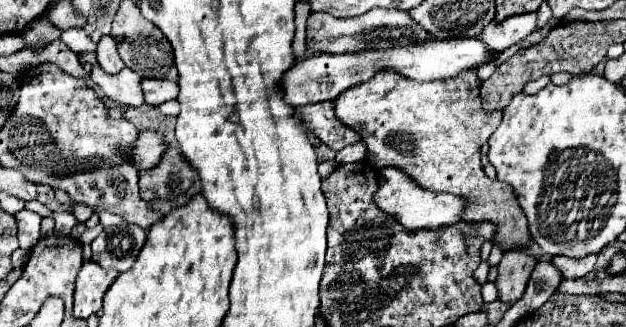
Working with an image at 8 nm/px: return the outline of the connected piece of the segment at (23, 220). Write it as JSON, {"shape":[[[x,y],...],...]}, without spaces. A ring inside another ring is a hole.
{"shape":[[[22,209],[20,213],[16,213],[16,221],[18,221],[20,249],[30,251],[34,247],[34,243],[38,243],[38,239],[40,239],[40,221],[42,221],[42,217],[34,211]]]}

